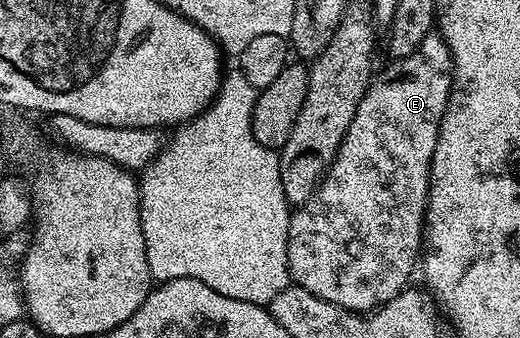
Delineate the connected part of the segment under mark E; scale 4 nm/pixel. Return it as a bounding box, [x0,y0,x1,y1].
[288,33,452,312]

